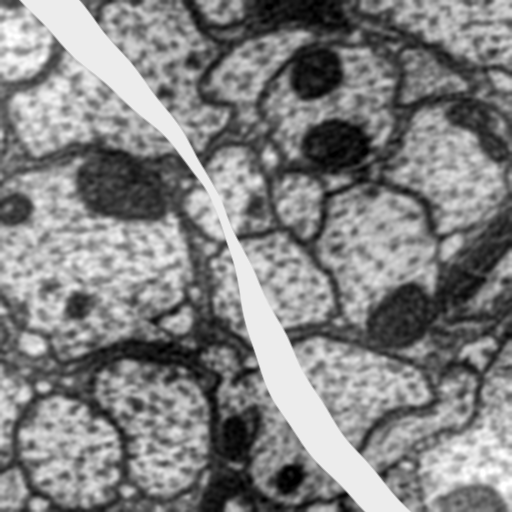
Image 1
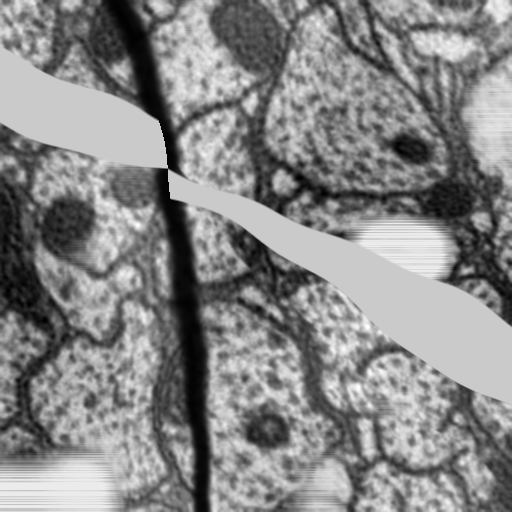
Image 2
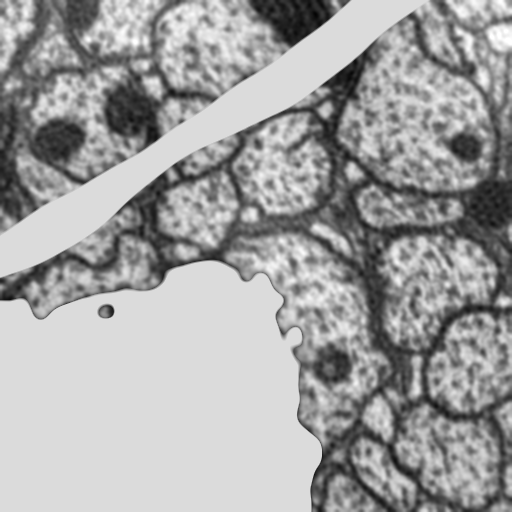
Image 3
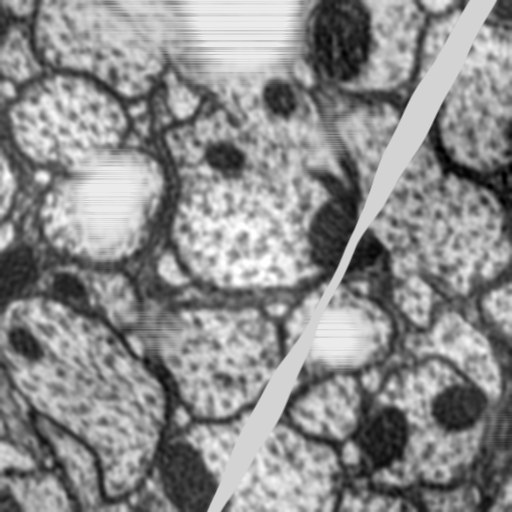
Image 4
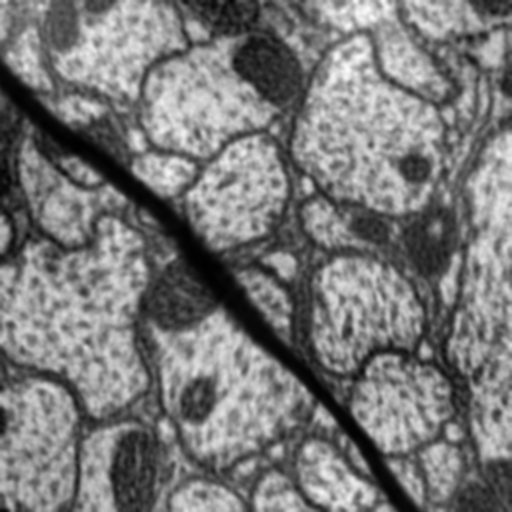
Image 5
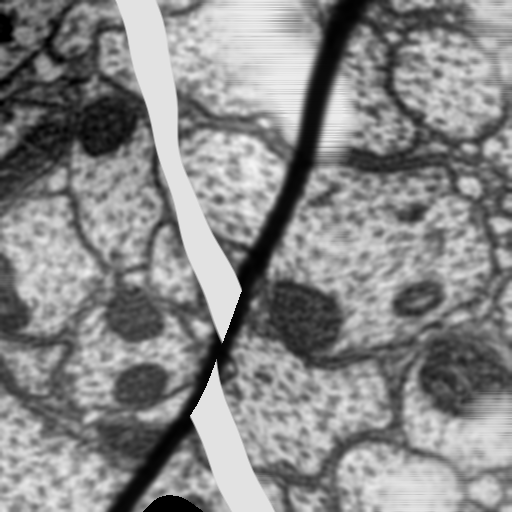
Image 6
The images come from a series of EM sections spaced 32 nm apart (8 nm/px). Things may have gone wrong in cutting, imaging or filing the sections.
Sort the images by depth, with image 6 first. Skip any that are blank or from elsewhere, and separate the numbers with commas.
6, 1, 5, 4, 3, 2

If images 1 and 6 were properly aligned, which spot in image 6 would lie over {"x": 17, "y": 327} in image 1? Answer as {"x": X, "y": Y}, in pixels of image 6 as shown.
{"x": 483, "y": 203}

